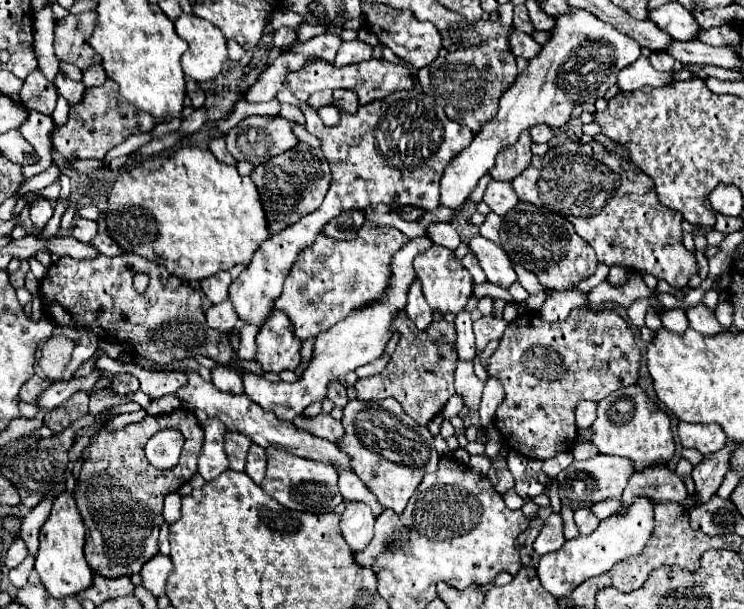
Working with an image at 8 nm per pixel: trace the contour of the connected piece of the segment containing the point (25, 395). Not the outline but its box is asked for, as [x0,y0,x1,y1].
[19,376,49,404]

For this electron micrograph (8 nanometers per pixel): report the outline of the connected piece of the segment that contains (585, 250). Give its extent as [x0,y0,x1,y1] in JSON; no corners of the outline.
[499,202,597,290]

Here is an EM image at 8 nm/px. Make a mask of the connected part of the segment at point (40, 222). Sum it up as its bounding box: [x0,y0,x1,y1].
[29,198,53,228]

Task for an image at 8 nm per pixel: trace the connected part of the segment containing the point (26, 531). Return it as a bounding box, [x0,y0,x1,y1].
[21,500,51,556]

